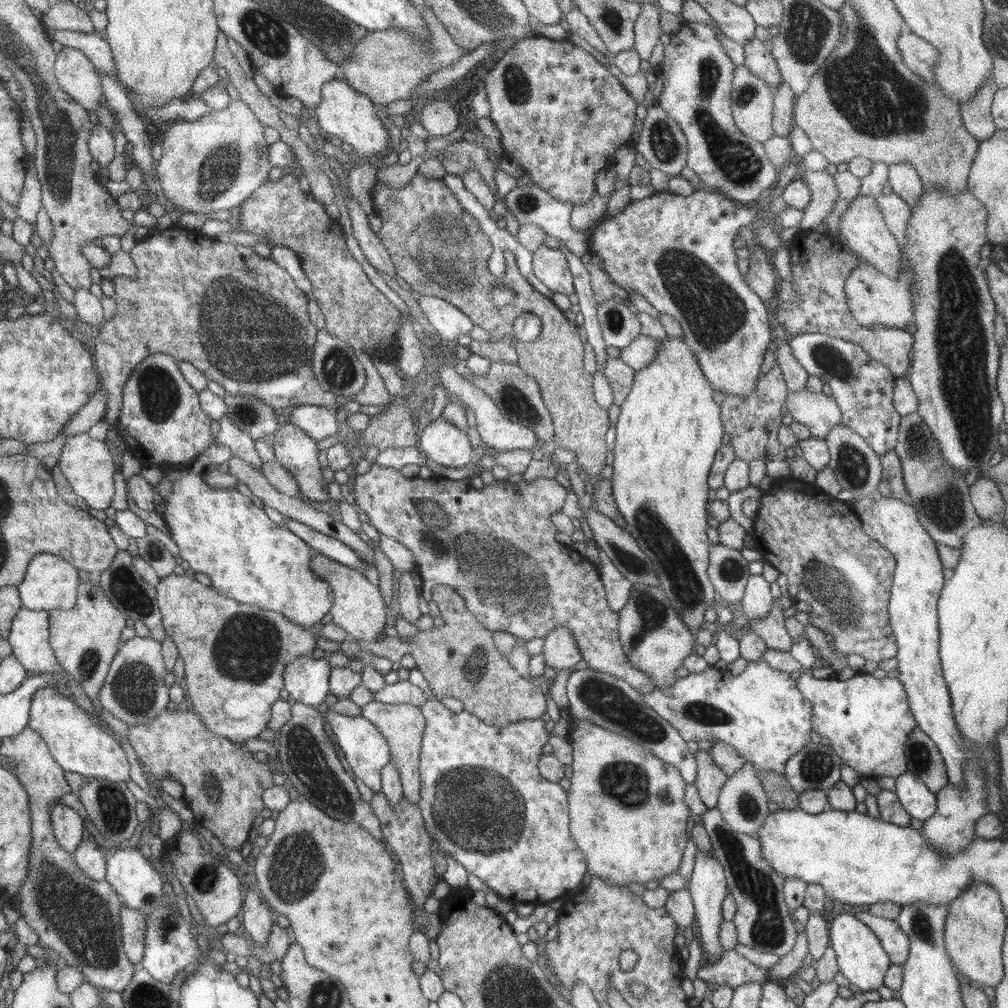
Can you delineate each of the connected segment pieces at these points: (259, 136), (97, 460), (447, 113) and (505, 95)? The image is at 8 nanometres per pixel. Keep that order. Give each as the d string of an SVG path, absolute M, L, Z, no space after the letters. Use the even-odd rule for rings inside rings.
M232 99L224 110L212 111L194 121L175 121L165 135L161 143L163 155L156 162L155 174L158 175L164 196L183 215L194 212L209 214L219 210L228 212L234 206L242 205L268 180L268 172L273 167L268 158L269 144L264 136L264 126L242 99Z
M79 433L66 438L57 466L62 471L73 492L86 500L90 509L106 511L114 497L114 472L116 460L104 441L95 440L87 433Z
M434 99L425 104L421 114L420 123L432 136L446 136L458 128L458 113L448 101Z
M532 36L518 39L512 46L506 49L504 57L488 72L486 76L485 92L490 105L490 120L492 120L501 132L502 146L505 150L504 157L516 161L530 178L540 188L551 194L559 202L586 204L595 194L595 180L597 172L614 163L615 152L625 144L631 143L634 130L634 120L637 118L638 105L630 94L622 87L622 84L614 77L608 68L596 61L594 56L586 50L574 45L570 40L550 40L544 36Z

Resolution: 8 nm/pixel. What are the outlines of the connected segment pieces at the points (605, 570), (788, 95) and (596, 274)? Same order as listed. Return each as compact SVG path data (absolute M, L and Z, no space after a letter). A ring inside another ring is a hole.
M599 550L600 567L597 568L605 588L607 603L612 611L619 613L629 599L632 585L620 572L612 565L610 558L605 552Z
M784 82L774 91L772 119L774 135L790 137L791 130L794 128L795 97L790 86Z
M588 252L581 256L580 261L586 266L588 273L590 273L590 287L592 287L592 291L594 291L597 308L605 300L613 299L616 295L623 296L623 290L605 271L600 256L592 255Z

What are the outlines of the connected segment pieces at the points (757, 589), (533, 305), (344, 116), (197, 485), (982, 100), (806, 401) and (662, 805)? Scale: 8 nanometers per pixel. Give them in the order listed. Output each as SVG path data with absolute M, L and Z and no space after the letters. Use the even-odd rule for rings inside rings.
M750 575L745 587L741 604L748 621L757 621L768 616L774 602L770 594L770 583L762 575Z
M414 175L400 188L387 187L376 180L372 187L371 199L375 214L382 221L382 229L377 235L389 252L395 271L400 278L410 284L414 294L435 296L461 310L474 325L489 332L489 340L498 342L508 339L517 350L517 365L539 384L541 395L553 424L555 436L551 447L566 449L576 455L576 464L582 467L592 482L602 479L601 471L607 456L605 435L610 427L608 411L594 399L592 375L584 368L585 350L578 335L577 325L572 325L564 312L556 307L552 299L538 292L519 271L514 254L506 252L506 274L496 277L488 270L488 258L492 245L479 223L466 212L456 195L441 179L429 179Z
M339 77L322 86L321 99L312 111L318 122L331 137L337 137L352 146L358 157L364 162L376 162L387 153L389 131L382 125L376 113L376 104L368 97L362 96L348 82Z
M187 472L184 478L173 482L170 497L164 499L165 514L162 517L172 540L178 545L185 567L210 577L211 586L222 596L280 612L305 629L318 628L322 618L333 607L335 596L328 584L316 578L316 574L312 574L310 570L310 557L314 550L285 526L274 523L263 508L258 508L251 502L250 497L238 493L234 487L212 488L203 478L202 474Z
M988 82L969 101L958 104L963 125L979 141L988 140L996 132L997 126L991 115L996 90L996 84Z
M807 388L798 392L788 390L785 410L794 421L806 426L811 437L816 439L825 440L828 433L842 421L842 411L834 397Z
M572 716L570 723L572 727L567 740L573 748L573 762L568 768L571 782L567 792L569 829L578 848L584 853L587 872L605 883L620 886L627 886L630 882L659 882L664 876L678 872L693 820L692 812L684 802L687 784L680 771L632 742L632 739L610 732L589 720Z

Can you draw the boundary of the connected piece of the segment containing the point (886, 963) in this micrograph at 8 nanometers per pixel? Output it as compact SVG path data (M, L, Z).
M838 914L829 923L831 948L837 956L838 970L849 983L856 985L862 991L877 991L884 986L884 978L892 965L888 954L880 945L880 940L870 931L870 928L850 914Z

